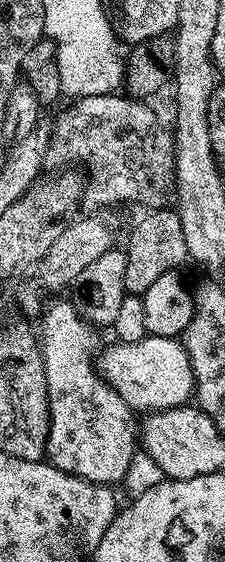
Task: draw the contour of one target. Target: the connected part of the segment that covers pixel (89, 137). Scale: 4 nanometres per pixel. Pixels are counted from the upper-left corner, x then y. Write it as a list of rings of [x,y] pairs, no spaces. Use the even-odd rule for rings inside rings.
[[[118,92],[78,98],[69,105],[73,106],[67,107],[51,122],[47,158],[57,165],[54,167],[87,166],[92,185],[94,182],[99,189],[109,190],[117,202],[138,202],[149,210],[160,210],[174,201],[177,180],[175,138],[170,131],[169,134],[165,131],[148,101]]]

